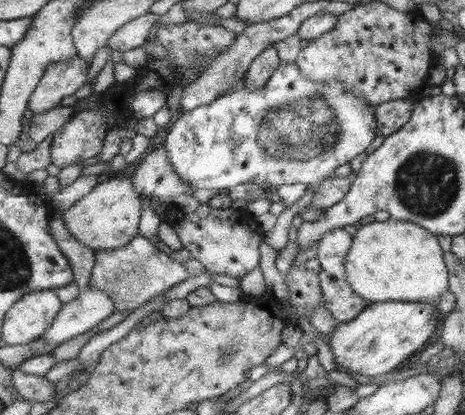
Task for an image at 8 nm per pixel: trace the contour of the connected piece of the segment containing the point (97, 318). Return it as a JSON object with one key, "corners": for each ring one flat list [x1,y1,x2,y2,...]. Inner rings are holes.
{"corners":[[88,286,78,300,65,303,54,324,44,333,48,346,60,346,101,325,116,313,114,301,104,292]]}

